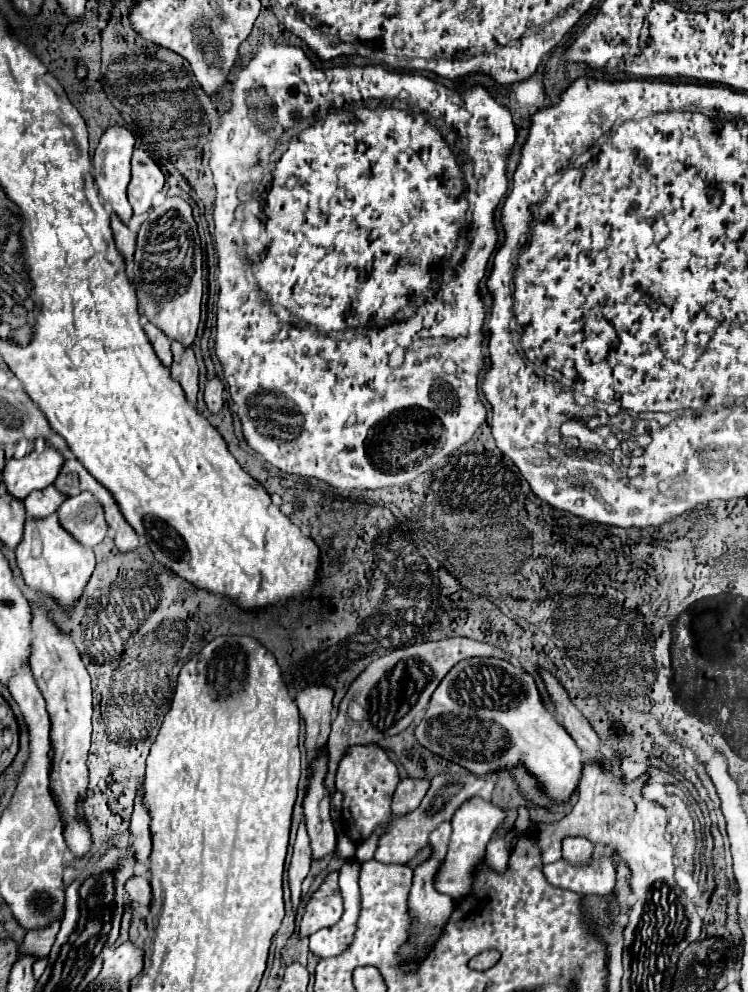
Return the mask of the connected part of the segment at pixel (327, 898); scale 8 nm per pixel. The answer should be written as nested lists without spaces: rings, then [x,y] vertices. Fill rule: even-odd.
[[[330,871],[324,883],[318,887],[318,891],[312,893],[312,897],[308,899],[308,905],[304,907],[298,937],[302,939],[316,933],[318,929],[336,925],[342,913],[344,913],[344,907],[338,891],[338,871]]]

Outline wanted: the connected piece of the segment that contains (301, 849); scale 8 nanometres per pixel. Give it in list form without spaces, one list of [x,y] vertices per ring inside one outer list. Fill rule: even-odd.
[[[300,823],[298,829],[298,837],[294,843],[294,851],[292,851],[292,861],[288,867],[288,883],[290,883],[290,891],[292,891],[292,903],[294,909],[300,903],[300,885],[304,881],[304,877],[310,871],[310,863],[312,863],[312,849],[310,849],[310,837],[306,833],[306,825]]]

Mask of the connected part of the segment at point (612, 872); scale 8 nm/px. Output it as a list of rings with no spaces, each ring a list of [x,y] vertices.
[[[602,853],[600,859],[590,859],[584,865],[572,865],[566,859],[560,859],[545,864],[543,873],[552,885],[562,889],[610,897],[616,883],[616,861],[612,853]]]

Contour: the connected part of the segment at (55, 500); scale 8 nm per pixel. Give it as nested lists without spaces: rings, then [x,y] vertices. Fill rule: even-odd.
[[[54,485],[40,489],[40,491],[32,491],[26,499],[26,515],[28,517],[46,517],[50,513],[54,513],[62,503],[66,501],[66,495],[60,493]]]

